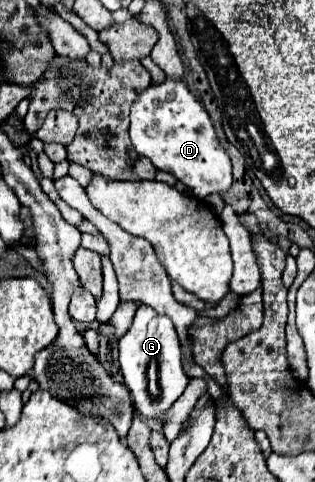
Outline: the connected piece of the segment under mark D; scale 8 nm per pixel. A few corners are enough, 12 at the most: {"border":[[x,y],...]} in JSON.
{"border":[[183,79],[131,105],[131,143],[197,199],[231,187],[231,159]]}

